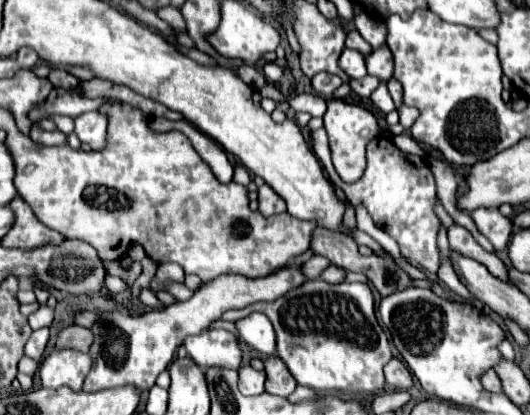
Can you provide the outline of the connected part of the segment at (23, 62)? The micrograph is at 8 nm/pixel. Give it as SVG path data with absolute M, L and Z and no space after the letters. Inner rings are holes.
M20 48L18 50L18 56L16 56L16 62L18 62L18 68L34 68L38 64L38 54L30 48Z

